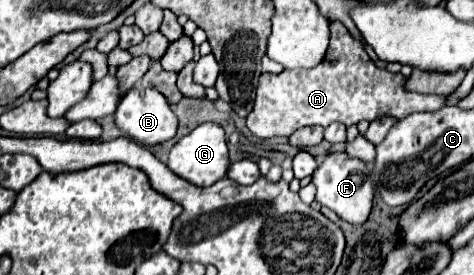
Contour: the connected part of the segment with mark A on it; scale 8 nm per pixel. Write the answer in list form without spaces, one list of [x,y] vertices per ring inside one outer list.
[[[330,24],[330,46],[328,54],[324,58],[324,64],[318,64],[312,70],[285,69],[282,74],[262,74],[258,88],[256,88],[256,102],[254,110],[246,118],[248,130],[258,138],[272,138],[272,136],[290,136],[298,128],[304,126],[330,126],[332,122],[340,122],[344,126],[358,124],[360,120],[376,120],[382,116],[392,116],[396,120],[414,114],[414,112],[432,112],[444,106],[446,98],[440,96],[416,96],[412,92],[404,92],[404,76],[402,74],[390,74],[386,70],[378,70],[374,62],[366,56],[366,50],[362,42],[354,40],[350,32],[340,24]]]

